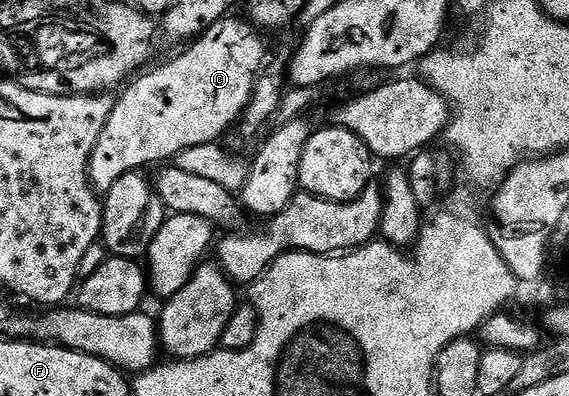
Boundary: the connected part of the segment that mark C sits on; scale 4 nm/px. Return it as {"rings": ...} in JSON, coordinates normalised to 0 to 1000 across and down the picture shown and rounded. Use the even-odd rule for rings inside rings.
{"rings":[[[409,45],[378,53],[320,139],[271,179],[243,187],[214,240],[204,242],[195,295],[160,386],[156,457],[165,482],[192,482],[209,447],[255,427],[260,412],[309,404],[322,376],[394,354],[394,341],[418,318],[445,250],[473,119],[464,86],[436,45]]]}

